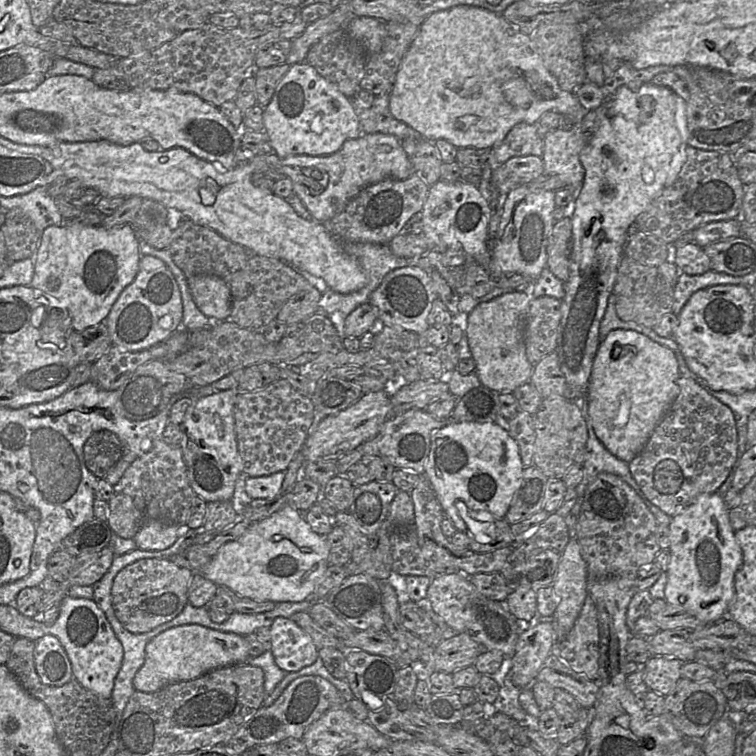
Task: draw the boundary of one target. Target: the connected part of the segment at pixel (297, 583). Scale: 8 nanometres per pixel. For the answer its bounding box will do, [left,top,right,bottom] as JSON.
[201,506,329,602]

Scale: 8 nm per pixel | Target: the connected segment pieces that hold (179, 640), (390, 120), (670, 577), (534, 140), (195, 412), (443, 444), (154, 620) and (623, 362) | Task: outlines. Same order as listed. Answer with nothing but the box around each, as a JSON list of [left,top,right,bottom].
[[133,624,249,693],[351,94,424,141],[665,492,743,623],[479,122,543,169],[180,389,242,503],[424,422,523,533],[111,559,193,634],[587,329,680,463]]

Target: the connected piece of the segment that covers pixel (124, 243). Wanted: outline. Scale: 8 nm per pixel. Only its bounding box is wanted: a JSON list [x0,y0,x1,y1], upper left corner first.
[30,225,141,332]

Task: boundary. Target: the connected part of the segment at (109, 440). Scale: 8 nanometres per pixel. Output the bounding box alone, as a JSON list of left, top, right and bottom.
[83,430,121,479]

